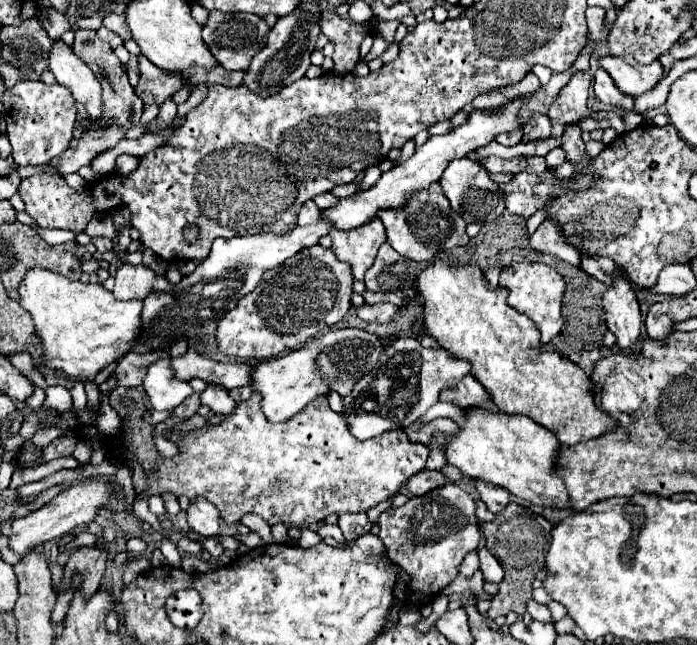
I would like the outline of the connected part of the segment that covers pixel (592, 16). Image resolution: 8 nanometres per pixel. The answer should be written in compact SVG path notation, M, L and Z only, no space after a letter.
M588 7L585 13L588 27L588 37L590 37L590 39L594 39L594 41L598 41L598 39L600 39L602 24L606 15L605 9L598 8L602 7Z

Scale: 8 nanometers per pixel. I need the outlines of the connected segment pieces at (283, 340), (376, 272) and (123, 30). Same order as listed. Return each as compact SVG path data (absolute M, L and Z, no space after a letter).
M314 245L306 247L304 251L298 251L292 259L280 263L280 267L266 271L264 279L260 279L260 283L256 285L256 291L244 295L238 301L238 305L218 321L218 335L216 335L218 351L232 357L242 357L242 359L258 357L258 361L264 361L270 357L278 357L284 351L302 347L308 339L322 335L326 327L334 327L344 319L344 315L352 307L352 293L354 293L352 283L354 283L352 269L348 267L348 263L338 261L332 249Z
M384 243L374 265L366 271L364 283L366 289L372 293L388 293L400 291L404 287L416 287L416 263L404 259L400 253L392 251L388 243Z
M114 13L112 15L106 15L104 17L104 27L110 29L112 33L116 33L118 37L122 37L124 41L132 37L130 31L128 31L128 27L124 25L124 15L114 15Z

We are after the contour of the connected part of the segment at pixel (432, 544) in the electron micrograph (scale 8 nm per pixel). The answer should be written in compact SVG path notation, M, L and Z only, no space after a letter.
M446 483L422 497L412 497L402 507L390 507L380 515L378 537L386 545L388 557L410 575L406 591L412 605L424 607L432 603L438 597L438 591L456 579L464 557L472 549L478 549L482 535L474 509L476 505L470 493L456 483Z

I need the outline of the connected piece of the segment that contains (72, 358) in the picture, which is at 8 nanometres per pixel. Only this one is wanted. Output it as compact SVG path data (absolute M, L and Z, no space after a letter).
M32 267L28 271L18 287L20 305L32 315L36 335L42 341L42 363L48 369L64 371L66 375L86 381L94 379L98 371L102 371L112 361L124 357L132 345L132 341L138 337L140 327L140 313L142 313L142 301L118 301L110 291L106 291L102 285L82 283L82 281L68 281L64 275Z

